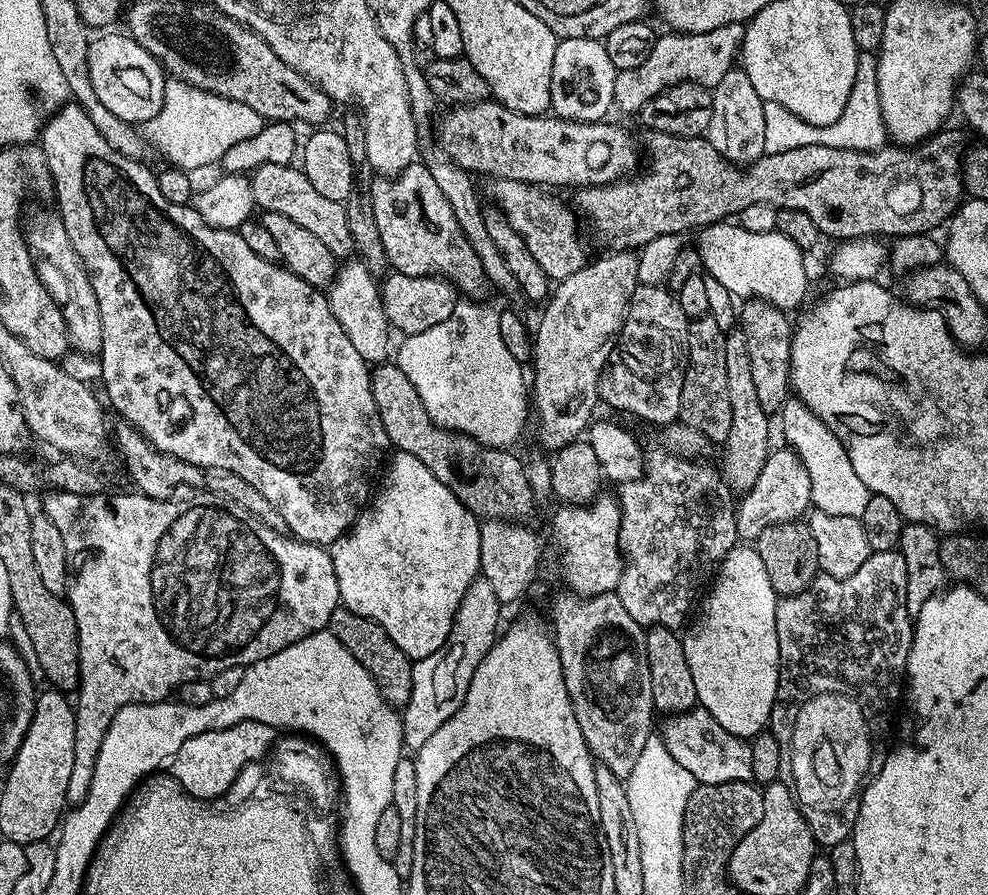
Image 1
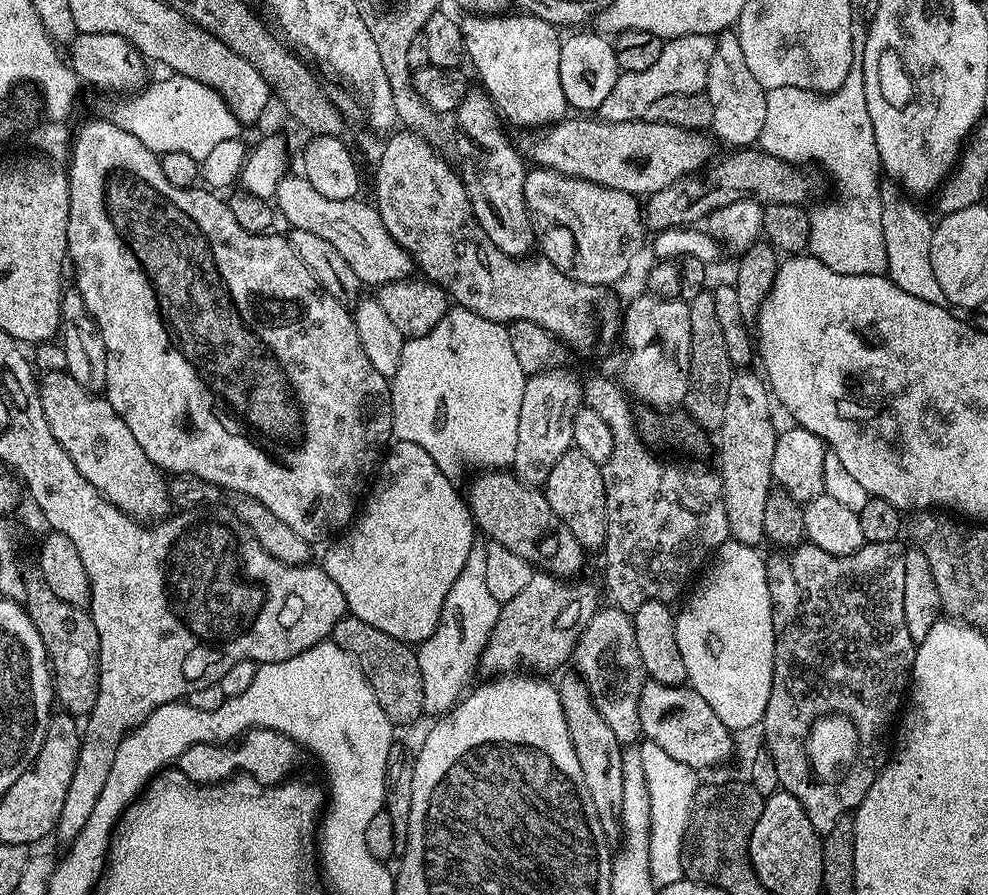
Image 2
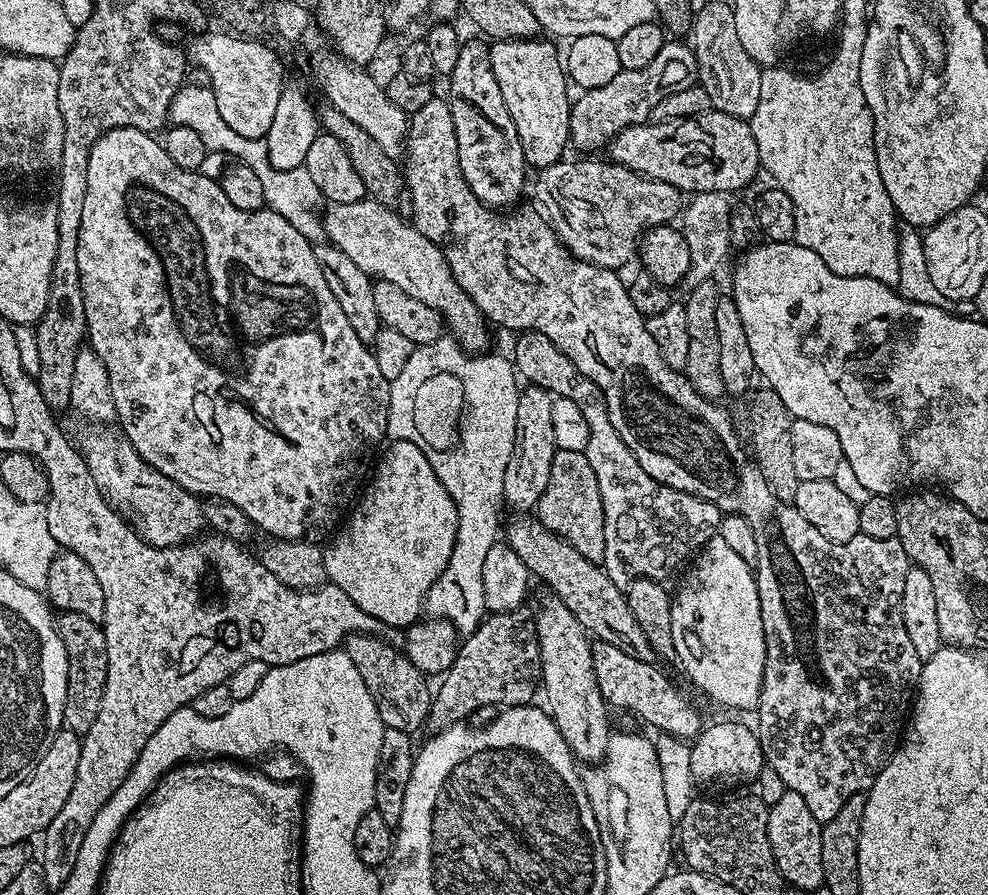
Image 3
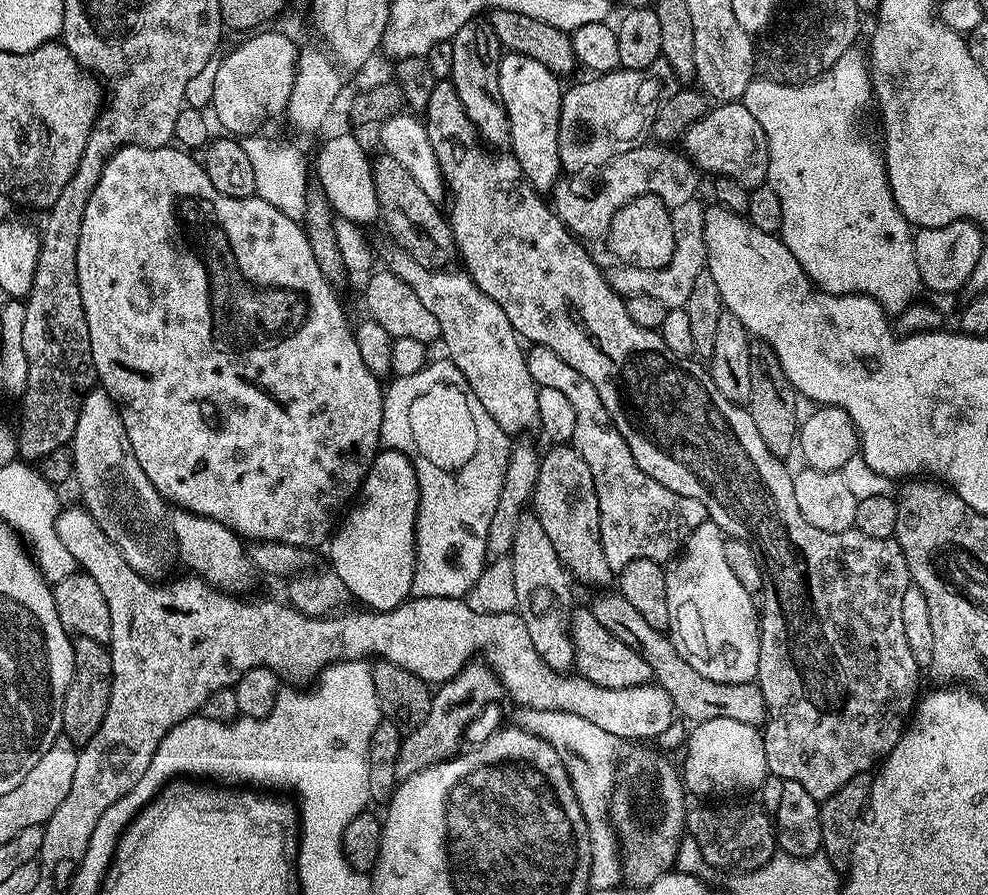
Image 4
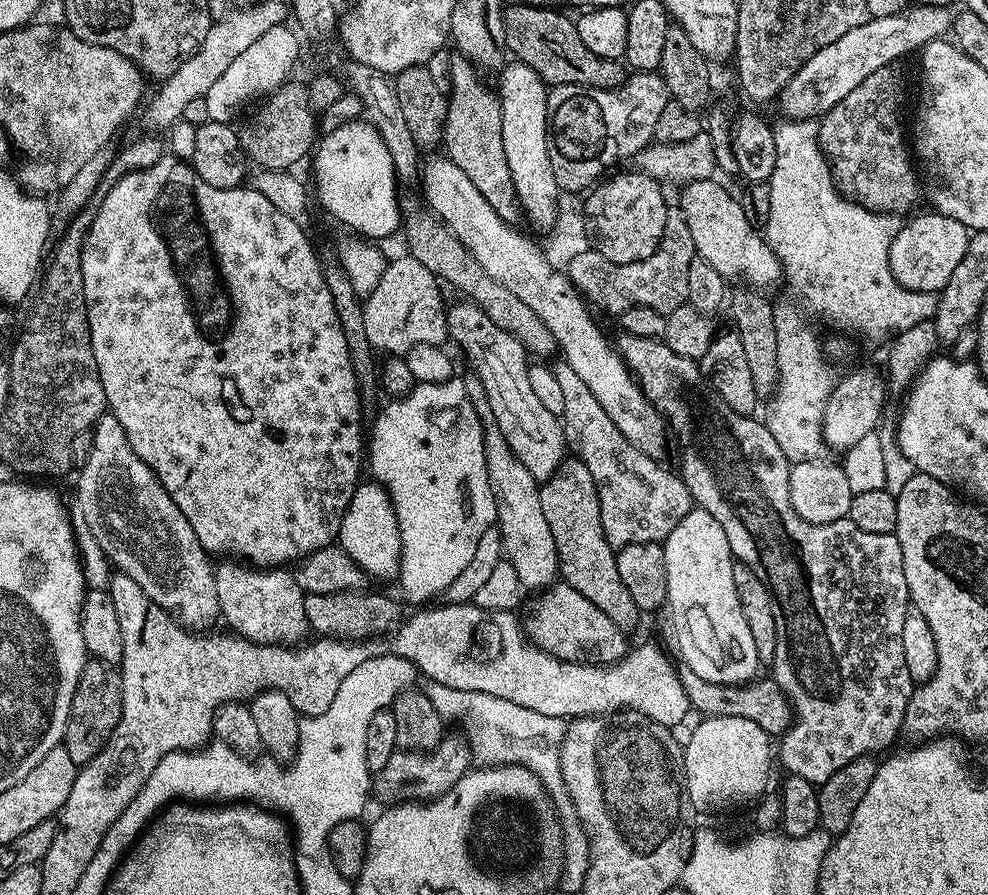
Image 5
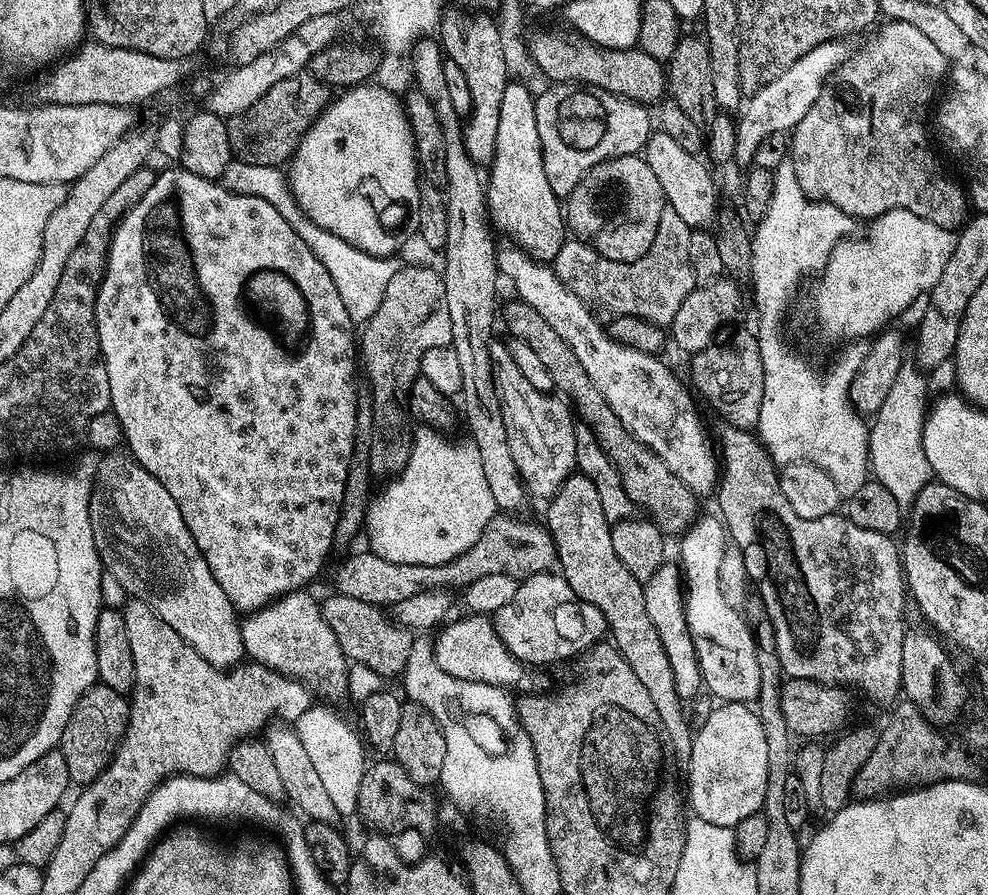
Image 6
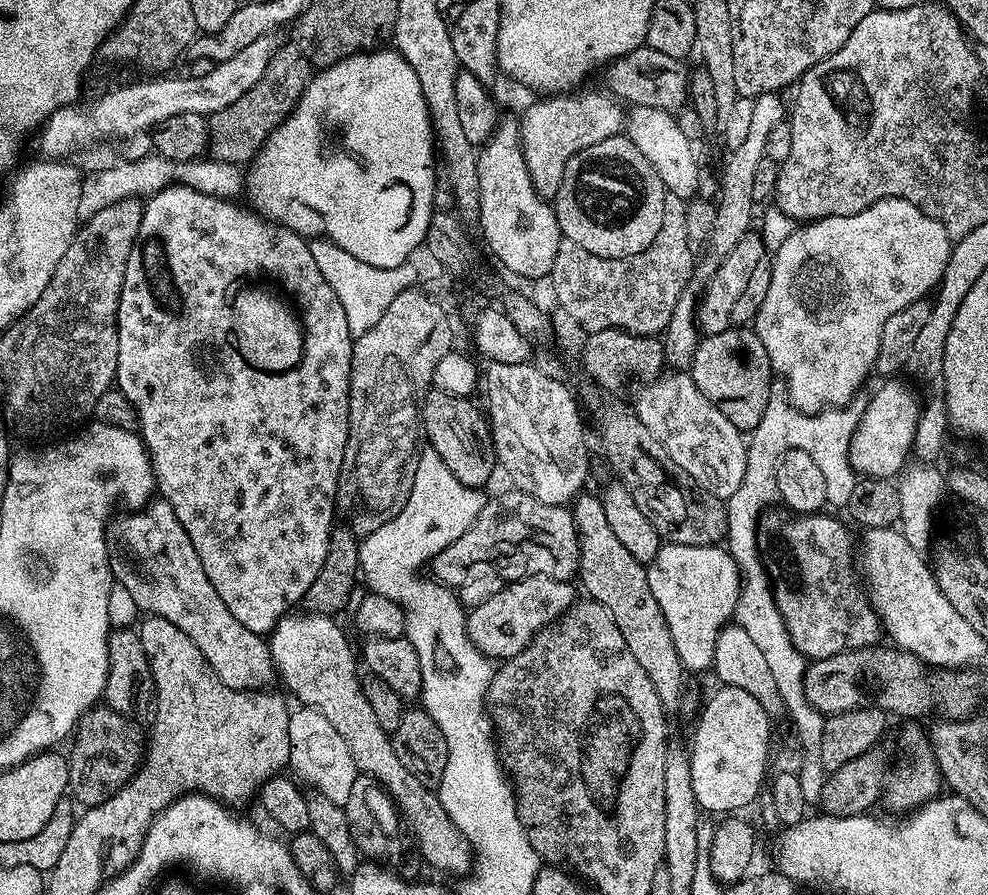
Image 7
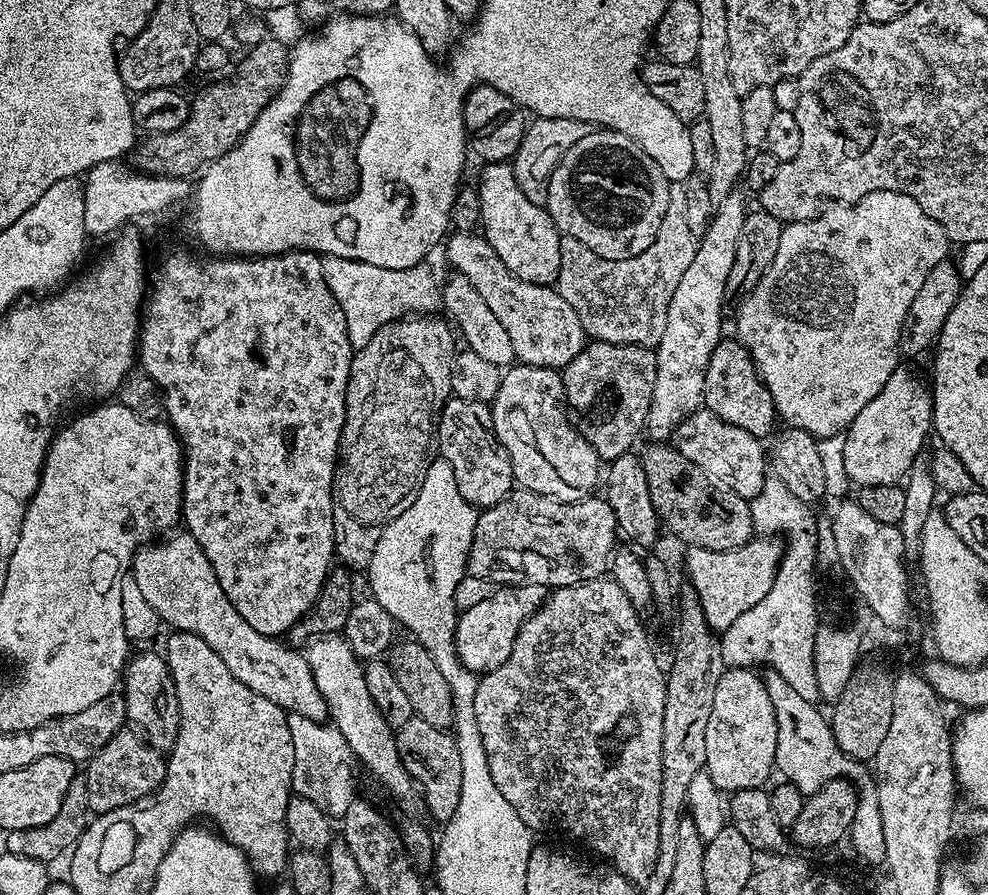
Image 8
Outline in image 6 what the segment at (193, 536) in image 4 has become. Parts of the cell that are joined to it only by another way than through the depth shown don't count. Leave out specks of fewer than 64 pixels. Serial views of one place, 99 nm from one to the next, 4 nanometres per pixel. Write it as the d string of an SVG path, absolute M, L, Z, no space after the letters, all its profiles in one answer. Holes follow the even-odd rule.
M308 590L287 592L264 608L258 608L254 612L247 613L240 625L242 642L249 661L281 672L284 676L290 677L291 680L303 684L317 697L325 696L323 698L325 701L336 702L332 700L340 700L344 695L346 697L349 695L350 661L344 655L342 646L338 646L338 638L334 638L334 630L330 630L330 626L326 626L326 618L320 609L321 601L315 600L310 593L311 591Z

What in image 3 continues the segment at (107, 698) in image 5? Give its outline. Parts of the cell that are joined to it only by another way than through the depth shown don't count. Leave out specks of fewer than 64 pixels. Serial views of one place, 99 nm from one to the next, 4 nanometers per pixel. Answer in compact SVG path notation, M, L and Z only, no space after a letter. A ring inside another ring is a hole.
M60 612L55 617L56 633L66 646L68 659L68 681L66 682L66 706L64 707L63 727L84 737L94 726L98 710L102 706L102 694L106 690L108 659L106 658L106 638L103 627L97 621L73 612Z

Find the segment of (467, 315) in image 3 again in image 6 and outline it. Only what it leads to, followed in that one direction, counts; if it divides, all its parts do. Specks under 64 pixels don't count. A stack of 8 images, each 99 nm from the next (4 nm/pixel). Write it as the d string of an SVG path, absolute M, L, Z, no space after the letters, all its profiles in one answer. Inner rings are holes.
M492 343L490 358L494 386L502 402L502 418L510 438L510 451L514 454L514 463L518 466L520 477L524 479L524 487L533 497L551 498L562 486L562 482L566 482L566 478L577 471L577 417L567 399L552 392L536 390L530 382L526 382L526 374L518 370L518 362L514 362L509 354L507 343Z

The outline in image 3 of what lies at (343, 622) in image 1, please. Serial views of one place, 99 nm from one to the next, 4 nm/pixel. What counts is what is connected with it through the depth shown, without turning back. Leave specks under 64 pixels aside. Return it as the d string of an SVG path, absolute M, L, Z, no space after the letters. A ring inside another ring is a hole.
M354 632L344 639L342 652L343 655L350 658L354 670L358 670L358 678L362 682L366 682L368 695L374 698L374 706L378 706L378 714L382 718L385 728L393 728L412 734L415 733L415 728L423 729L425 727L425 720L431 708L434 692L431 687L428 689L429 677L420 672L418 666L414 662L410 662L408 656L399 647L394 648L387 644L380 637L380 634Z

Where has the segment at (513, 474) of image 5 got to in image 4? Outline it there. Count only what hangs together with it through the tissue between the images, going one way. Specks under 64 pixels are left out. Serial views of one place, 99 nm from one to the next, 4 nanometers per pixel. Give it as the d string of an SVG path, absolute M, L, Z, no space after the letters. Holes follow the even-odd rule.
M524 514L518 522L510 559L514 566L514 587L518 597L515 612L520 615L522 622L526 622L530 642L534 642L534 650L538 650L546 666L558 674L567 673L576 663L570 631L574 611L574 581L558 558L546 530L542 530L542 522L538 522L535 514Z

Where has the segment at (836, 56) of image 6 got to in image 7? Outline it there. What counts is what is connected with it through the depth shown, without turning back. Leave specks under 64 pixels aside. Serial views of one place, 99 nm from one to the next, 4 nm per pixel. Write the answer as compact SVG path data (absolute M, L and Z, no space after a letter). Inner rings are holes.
M768 92L764 96L757 96L751 101L752 109L747 113L750 118L750 130L746 130L746 138L738 142L736 148L731 149L727 154L728 161L724 164L724 177L720 180L720 200L715 203L716 217L714 218L713 232L709 235L706 247L708 256L704 261L697 263L694 268L697 277L710 278L716 272L716 265L719 261L738 246L739 240L746 235L752 225L752 207L757 203L754 198L754 173L758 170L758 162L766 157L766 138L770 138L770 130L774 126L785 123L786 104L780 101L781 97L775 92Z

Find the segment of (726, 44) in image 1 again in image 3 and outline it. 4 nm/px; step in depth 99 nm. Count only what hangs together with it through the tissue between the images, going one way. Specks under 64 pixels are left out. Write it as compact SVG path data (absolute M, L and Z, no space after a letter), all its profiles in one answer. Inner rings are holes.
M672 38L664 43L662 50L658 50L658 54L654 58L654 62L642 66L642 70L622 70L618 74L614 74L614 78L610 78L610 82L606 82L606 86L598 88L589 88L579 93L580 97L572 100L572 113L570 114L570 144L574 149L581 148L581 153L592 154L595 148L600 150L607 149L608 144L615 138L624 128L630 127L632 124L645 123L651 117L654 106L658 106L658 102L668 92L674 90L686 90L693 87L697 83L696 74L696 55L692 49L691 43L681 42L679 39Z

